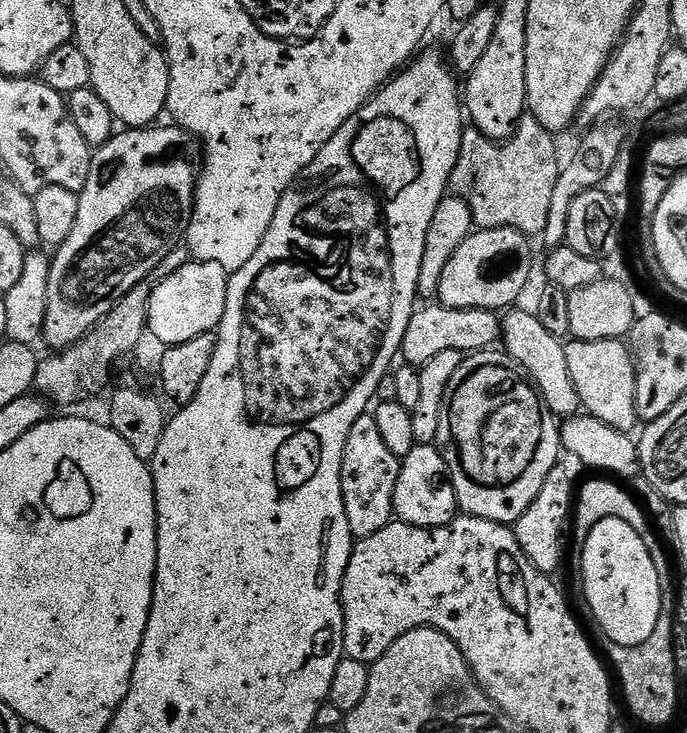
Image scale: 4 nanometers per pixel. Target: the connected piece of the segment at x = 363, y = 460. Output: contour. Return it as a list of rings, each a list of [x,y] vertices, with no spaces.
[[[365,414],[358,418],[358,422],[354,422],[342,454],[340,486],[346,522],[356,540],[370,538],[370,534],[378,534],[378,530],[393,523],[392,499],[400,473],[400,461],[401,457],[390,454],[382,442],[375,415]]]

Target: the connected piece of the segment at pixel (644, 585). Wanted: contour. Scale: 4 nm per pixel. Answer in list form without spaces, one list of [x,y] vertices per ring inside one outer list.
[[[606,518],[590,530],[583,548],[579,549],[578,556],[584,600],[588,603],[588,612],[592,615],[593,622],[600,627],[601,634],[605,636],[605,641],[618,647],[640,646],[653,633],[662,607],[660,580],[656,577],[658,565],[651,561],[642,538],[620,518]]]

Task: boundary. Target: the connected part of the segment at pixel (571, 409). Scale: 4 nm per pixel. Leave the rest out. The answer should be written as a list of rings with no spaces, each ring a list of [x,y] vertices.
[[[505,311],[502,316],[502,345],[504,344],[503,351],[507,359],[518,366],[519,371],[527,377],[549,413],[552,411],[559,418],[577,415],[581,411],[580,399],[566,370],[564,344],[552,336],[531,311],[516,311]]]

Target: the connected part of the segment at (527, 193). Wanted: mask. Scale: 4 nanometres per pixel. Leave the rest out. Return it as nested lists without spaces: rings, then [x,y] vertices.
[[[530,114],[521,119],[514,135],[507,142],[499,144],[486,140],[479,134],[469,135],[465,139],[450,177],[450,188],[468,204],[468,209],[472,211],[472,223],[477,229],[514,228],[525,234],[543,233],[550,214],[550,202],[558,171],[556,144],[552,140],[555,139]]]

